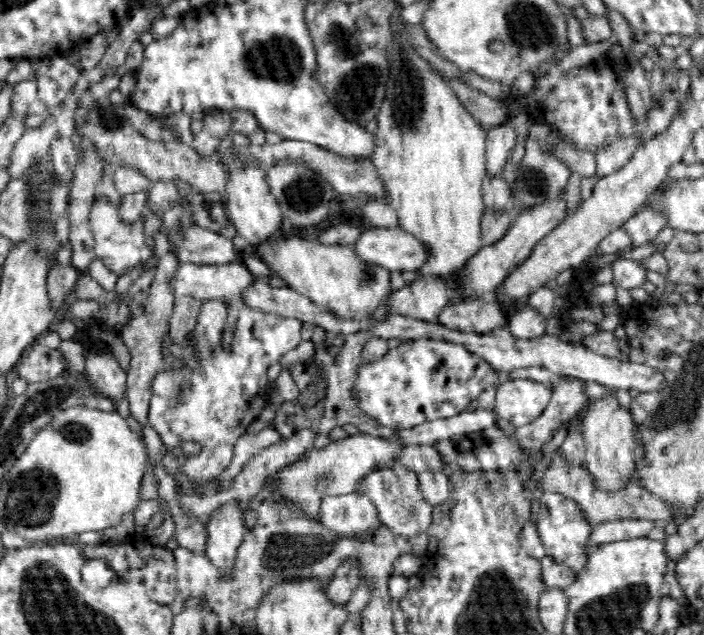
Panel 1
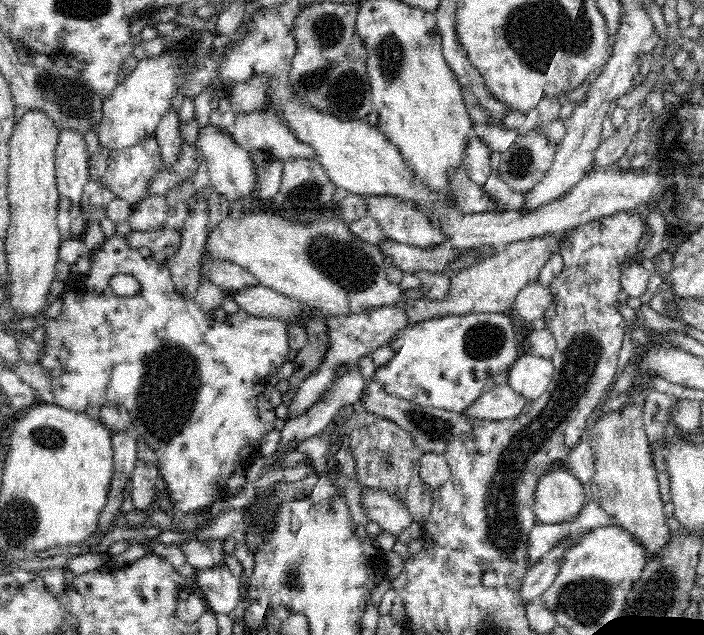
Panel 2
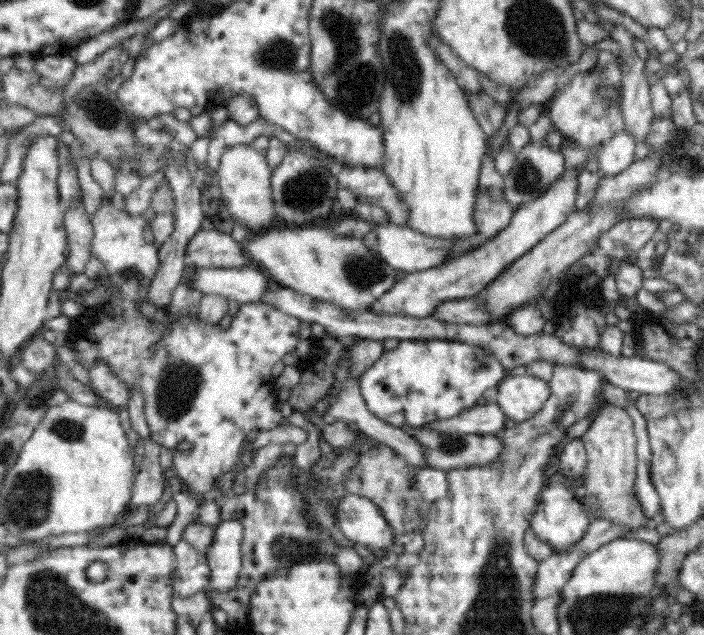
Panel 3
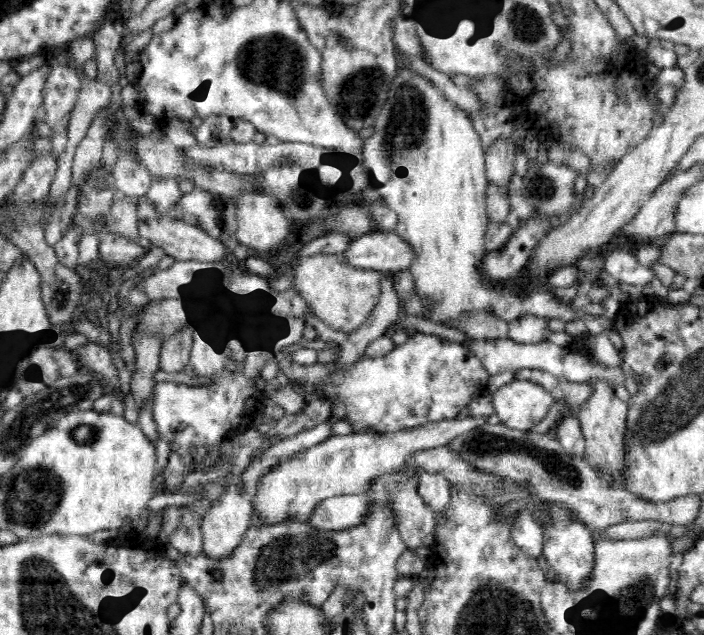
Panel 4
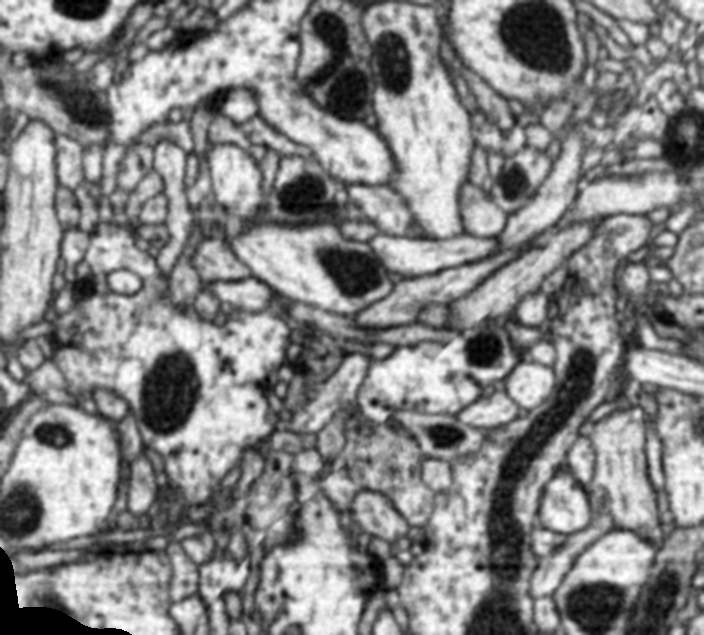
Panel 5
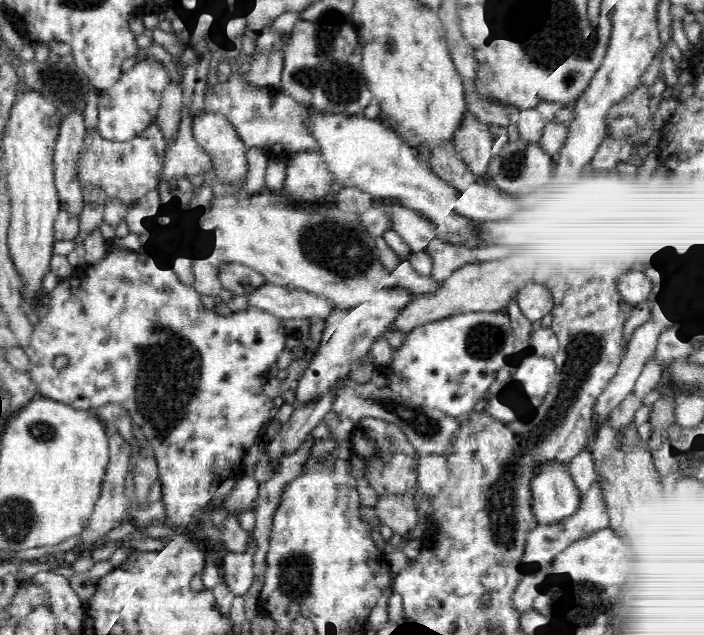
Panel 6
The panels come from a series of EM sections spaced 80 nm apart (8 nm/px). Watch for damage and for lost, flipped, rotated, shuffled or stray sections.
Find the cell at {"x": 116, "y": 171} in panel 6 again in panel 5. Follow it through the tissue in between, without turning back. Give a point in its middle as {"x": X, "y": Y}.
{"x": 139, "y": 163}

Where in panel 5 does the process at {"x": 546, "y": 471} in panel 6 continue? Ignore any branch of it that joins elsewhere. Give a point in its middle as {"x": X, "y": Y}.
{"x": 564, "y": 507}

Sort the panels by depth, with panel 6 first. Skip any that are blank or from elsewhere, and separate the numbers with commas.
6, 2, 5, 3, 1, 4

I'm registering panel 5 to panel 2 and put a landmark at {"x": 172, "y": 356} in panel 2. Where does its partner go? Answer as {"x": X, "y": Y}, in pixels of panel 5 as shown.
{"x": 172, "y": 352}

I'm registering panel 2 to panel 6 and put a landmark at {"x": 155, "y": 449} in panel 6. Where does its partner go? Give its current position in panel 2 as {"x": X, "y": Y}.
{"x": 156, "y": 452}

